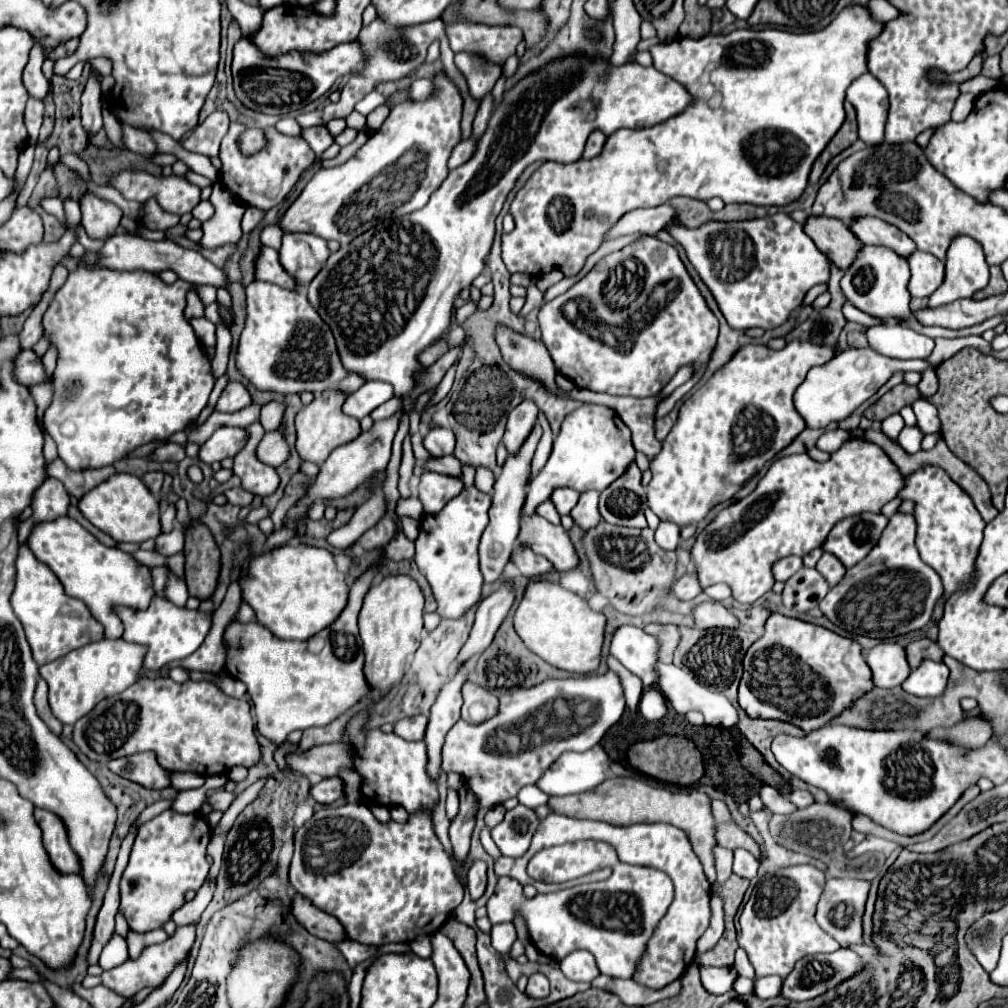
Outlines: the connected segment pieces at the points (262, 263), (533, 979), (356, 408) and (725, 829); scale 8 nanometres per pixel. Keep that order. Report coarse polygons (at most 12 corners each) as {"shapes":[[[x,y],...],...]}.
{"shapes":[[[262,248],[256,278],[300,290],[280,266],[278,250]],[[534,974],[526,994],[546,998],[550,994],[548,978]],[[366,382],[344,402],[362,420],[394,396],[388,382]],[[712,800],[716,844],[744,848],[760,858],[760,846],[736,826],[724,802]]]}

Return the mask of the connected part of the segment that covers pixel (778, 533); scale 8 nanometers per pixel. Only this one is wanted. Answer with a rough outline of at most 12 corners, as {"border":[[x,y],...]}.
{"border":[[876,444],[778,458],[692,546],[702,588],[752,604],[772,564],[880,512],[904,476]]}

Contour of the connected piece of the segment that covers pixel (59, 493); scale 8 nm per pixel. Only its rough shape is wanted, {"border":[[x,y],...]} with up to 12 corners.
{"border":[[56,478],[32,494],[34,522],[64,516],[70,498]]}

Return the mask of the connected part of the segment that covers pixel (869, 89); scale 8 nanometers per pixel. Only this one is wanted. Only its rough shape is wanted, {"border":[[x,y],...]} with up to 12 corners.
{"border":[[872,74],[848,86],[858,114],[858,138],[880,144],[888,92]]}

